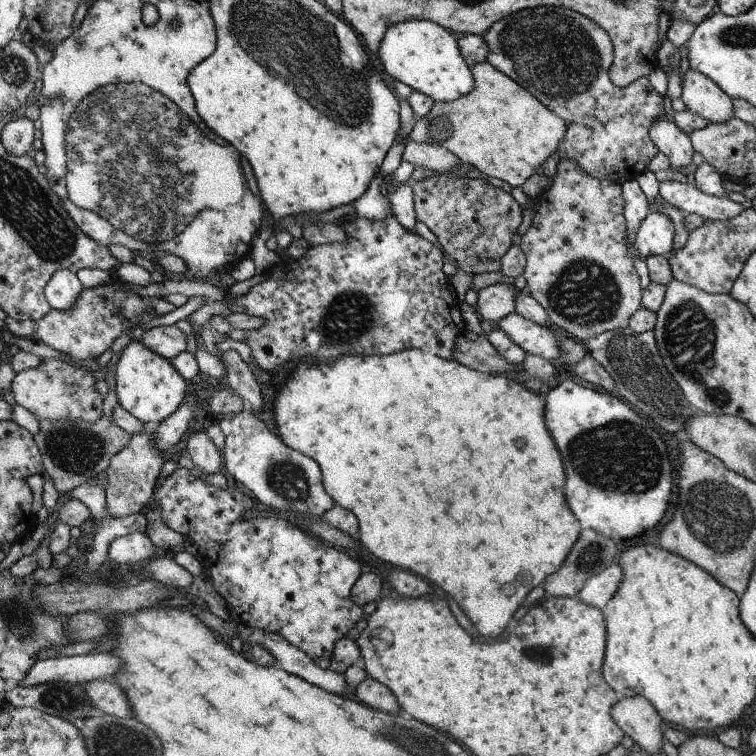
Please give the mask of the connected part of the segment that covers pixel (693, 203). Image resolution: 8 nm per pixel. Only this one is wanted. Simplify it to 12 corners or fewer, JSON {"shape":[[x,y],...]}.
{"shape":[[684,178],[659,182],[659,196],[685,214],[736,218],[747,207],[710,196]]}

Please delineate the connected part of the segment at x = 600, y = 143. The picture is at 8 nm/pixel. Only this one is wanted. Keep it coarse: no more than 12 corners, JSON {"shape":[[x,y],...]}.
{"shape":[[574,10],[507,15],[487,62],[566,124],[560,160],[620,186],[659,153],[668,100],[612,84],[613,45]]}

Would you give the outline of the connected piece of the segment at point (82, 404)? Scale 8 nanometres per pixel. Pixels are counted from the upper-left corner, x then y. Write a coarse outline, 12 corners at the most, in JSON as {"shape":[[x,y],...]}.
{"shape":[[62,360],[15,374],[11,394],[39,420],[103,418],[92,372]]}

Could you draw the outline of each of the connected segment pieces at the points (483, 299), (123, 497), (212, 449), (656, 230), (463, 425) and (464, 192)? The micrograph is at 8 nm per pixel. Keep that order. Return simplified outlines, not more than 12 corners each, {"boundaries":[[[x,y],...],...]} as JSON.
{"boundaries":[[[516,287],[478,290],[481,320],[498,322],[515,313]],[[153,426],[106,470],[108,516],[141,513],[164,465]],[[206,431],[188,438],[196,468],[220,473],[223,457]],[[648,214],[634,238],[644,259],[673,252],[675,228],[666,214]],[[417,349],[298,364],[289,448],[496,638],[576,544],[546,404]],[[484,178],[413,182],[416,219],[474,276],[501,271],[523,221]]]}

